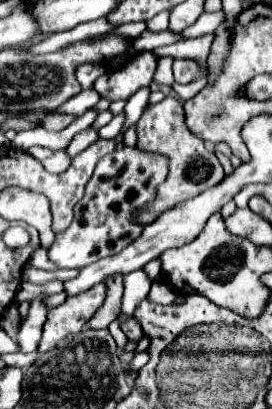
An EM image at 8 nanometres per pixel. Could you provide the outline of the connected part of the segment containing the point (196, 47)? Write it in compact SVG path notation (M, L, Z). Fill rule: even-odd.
M204 34L198 38L186 38L180 42L174 42L170 46L162 46L154 50L154 54L159 57L171 56L173 58L196 58L196 60L206 60L210 46L212 46L214 34Z

